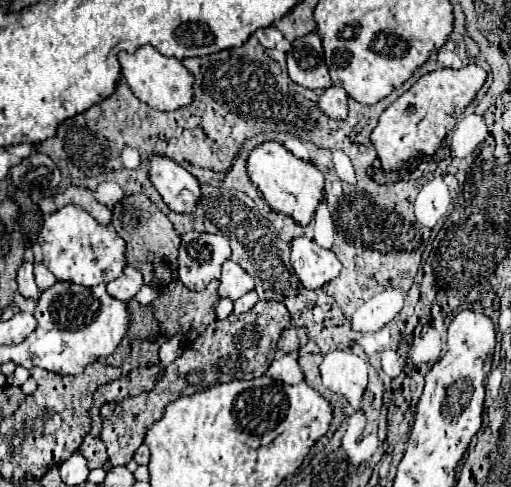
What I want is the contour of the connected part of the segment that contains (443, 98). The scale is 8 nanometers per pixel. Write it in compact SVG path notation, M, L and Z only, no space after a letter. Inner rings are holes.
M476 63L462 69L438 69L422 75L380 117L370 139L386 171L398 171L412 155L434 155L446 133L456 125L468 103L486 81L486 71Z

